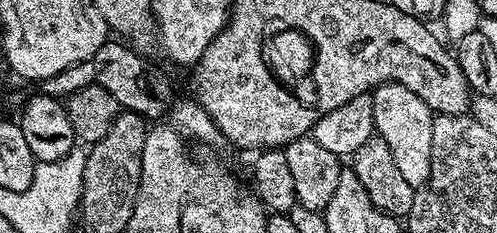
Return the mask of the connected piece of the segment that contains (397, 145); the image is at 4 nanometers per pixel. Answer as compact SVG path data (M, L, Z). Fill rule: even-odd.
M385 82L375 87L371 94L374 133L385 144L389 144L389 152L393 152L393 164L401 171L401 176L413 187L420 187L429 180L429 168L431 167L431 149L433 148L433 112L409 88L405 88L397 82Z

